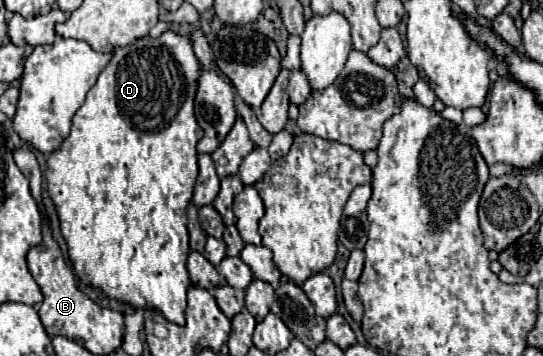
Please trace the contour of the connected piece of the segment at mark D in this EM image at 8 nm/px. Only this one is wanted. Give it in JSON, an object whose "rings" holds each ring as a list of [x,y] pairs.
{"rings":[[[172,31],[162,33],[158,39],[152,39],[150,35],[134,41],[132,45],[120,49],[116,47],[112,53],[112,61],[108,67],[98,75],[96,85],[88,91],[86,101],[82,107],[76,111],[72,119],[72,131],[64,139],[62,147],[54,151],[48,157],[48,169],[46,169],[46,181],[48,181],[48,193],[50,199],[56,207],[58,219],[60,219],[60,233],[66,239],[68,245],[68,257],[72,261],[72,267],[78,275],[78,279],[84,285],[92,285],[94,289],[100,289],[106,297],[128,303],[136,309],[152,309],[164,315],[170,323],[184,325],[184,311],[186,311],[186,291],[190,287],[190,275],[186,269],[186,257],[190,253],[189,233],[187,229],[188,219],[186,209],[192,199],[194,183],[198,177],[198,153],[196,145],[202,139],[202,129],[198,127],[194,119],[194,91],[196,91],[196,81],[198,81],[198,71],[200,71],[200,61],[192,51],[192,45],[186,37],[176,35]]]}

